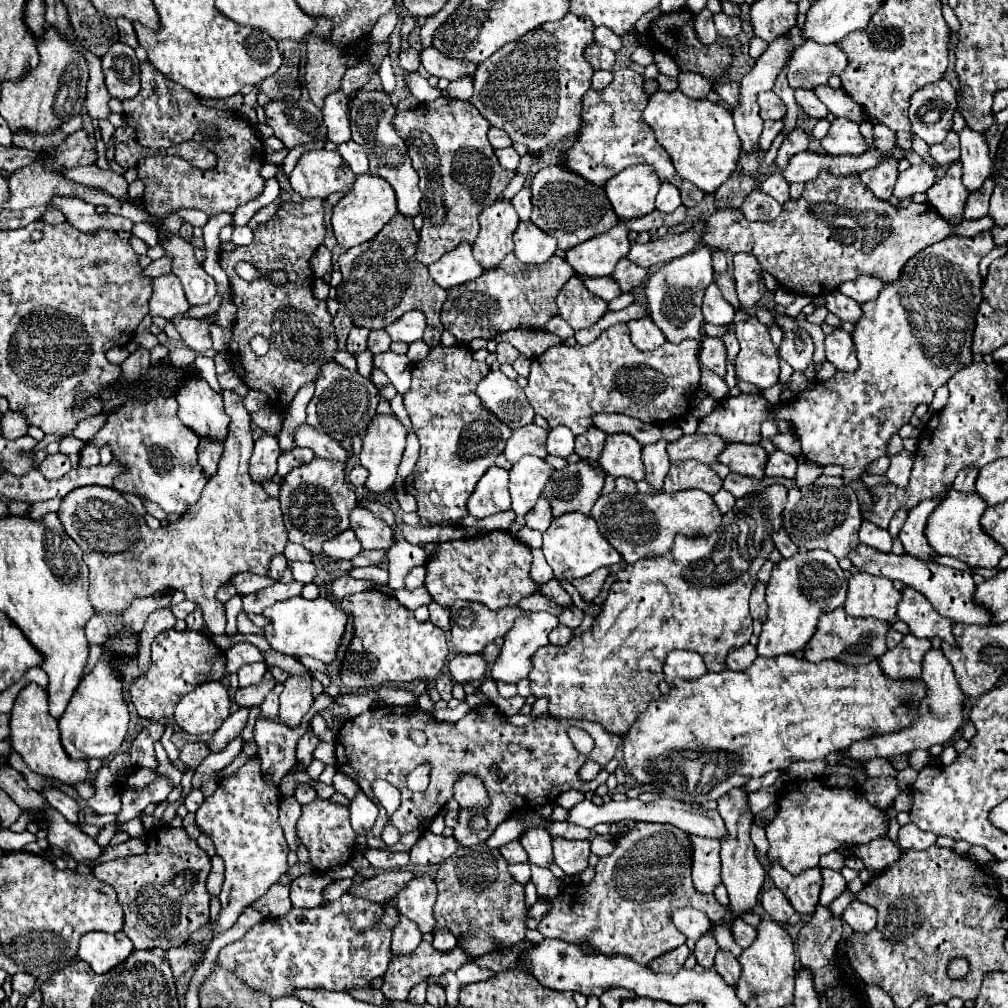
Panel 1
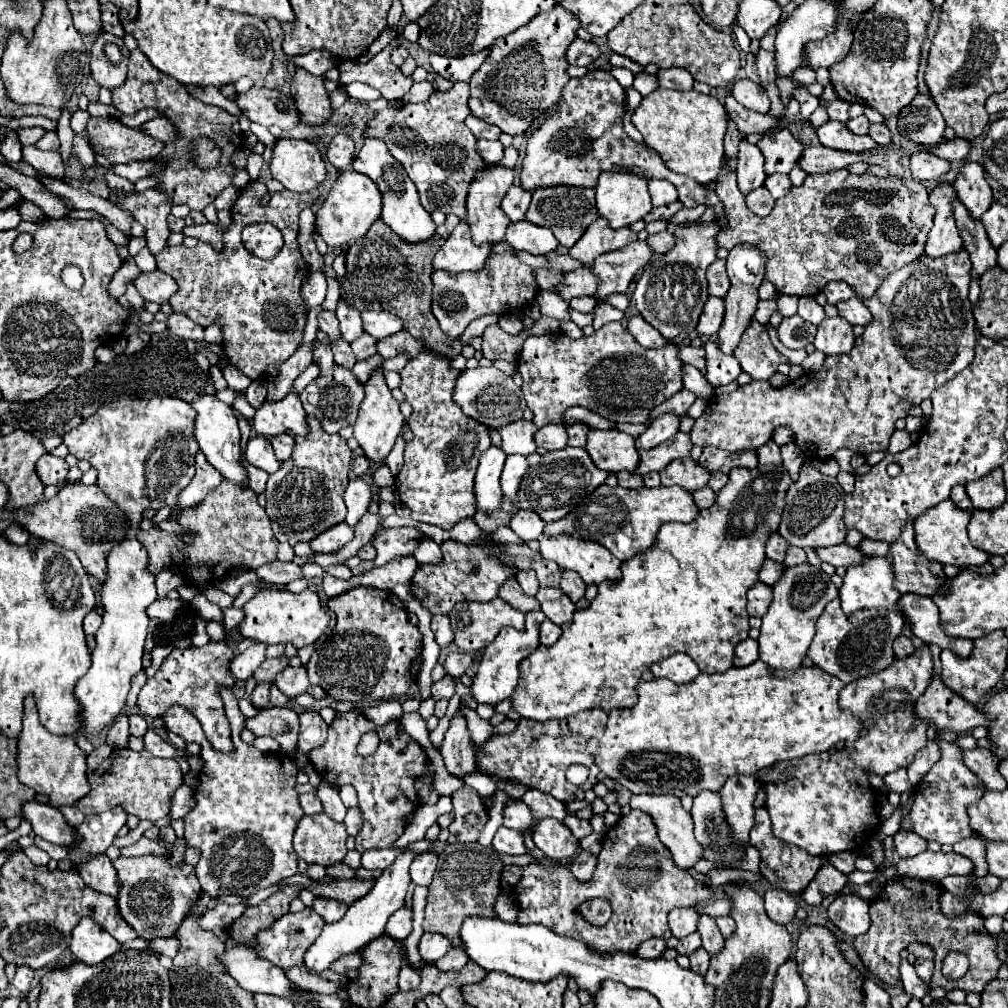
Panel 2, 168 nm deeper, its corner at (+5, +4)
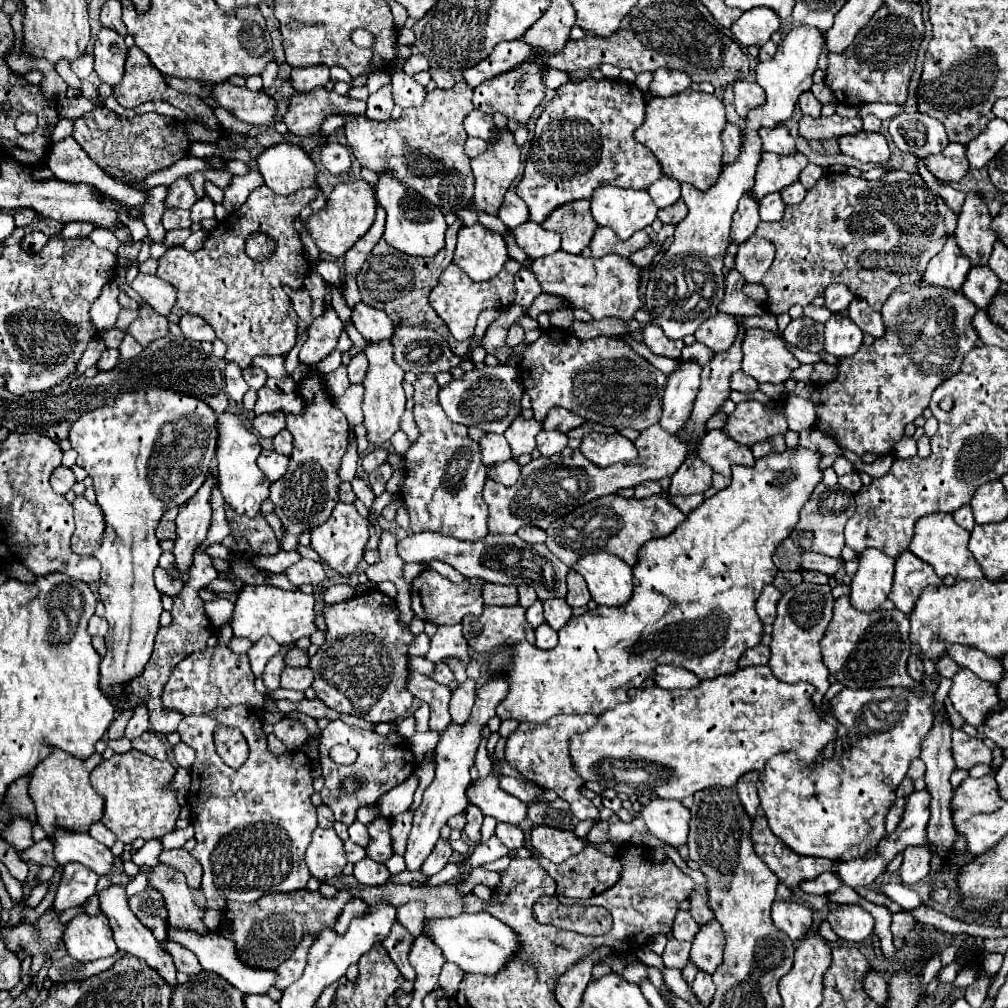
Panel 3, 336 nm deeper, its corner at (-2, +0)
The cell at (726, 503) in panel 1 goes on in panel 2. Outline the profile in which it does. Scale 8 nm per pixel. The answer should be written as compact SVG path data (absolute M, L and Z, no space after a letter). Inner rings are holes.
M704 486L704 488L700 488L700 490L694 490L692 496L694 496L694 502L696 502L700 508L710 508L710 506L714 506L714 502L716 502L716 492L710 490L708 486Z

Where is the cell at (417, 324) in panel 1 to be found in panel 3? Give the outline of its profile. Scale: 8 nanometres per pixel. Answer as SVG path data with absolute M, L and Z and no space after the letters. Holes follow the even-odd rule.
M357 302L353 306L351 320L367 342L387 340L393 336L393 330L395 330L393 322L389 320L389 316L383 310L371 308L365 302Z

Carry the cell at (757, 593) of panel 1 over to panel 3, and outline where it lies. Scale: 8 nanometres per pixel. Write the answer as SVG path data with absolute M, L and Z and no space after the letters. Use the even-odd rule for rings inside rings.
M773 584L763 588L763 592L761 592L759 600L757 600L757 614L759 614L763 624L773 624L773 620L775 620L775 608L777 608L777 602L779 602L781 596L783 594Z

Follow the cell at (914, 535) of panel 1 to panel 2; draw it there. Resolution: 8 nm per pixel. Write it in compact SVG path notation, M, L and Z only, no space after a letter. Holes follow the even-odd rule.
M914 520L906 522L902 534L894 544L890 544L890 556L894 558L894 586L900 594L914 592L922 596L934 596L936 588L944 576L940 562L930 562L918 550L914 542Z

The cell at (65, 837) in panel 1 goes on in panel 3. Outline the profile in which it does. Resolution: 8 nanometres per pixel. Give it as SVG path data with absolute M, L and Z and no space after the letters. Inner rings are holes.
M109 886L107 890L101 892L99 904L101 904L101 912L109 918L109 926L111 926L111 930L113 930L113 936L115 936L115 942L117 942L119 950L121 950L121 952L127 952L127 954L131 954L131 956L135 956L135 958L139 958L139 960L143 960L143 962L147 962L147 966L155 968L155 970L161 974L161 978L165 978L165 982L171 986L171 992L175 992L177 986L179 986L179 982L177 982L177 968L175 968L175 964L173 964L173 958L171 958L169 952L165 952L165 950L159 946L159 942L155 940L155 936L153 936L153 934L137 920L137 916L129 910L125 888L121 888L121 886Z

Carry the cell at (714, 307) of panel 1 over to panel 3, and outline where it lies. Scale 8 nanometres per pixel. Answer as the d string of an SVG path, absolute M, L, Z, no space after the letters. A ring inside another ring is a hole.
M715 314L713 318L709 318L709 322L703 322L699 328L697 328L697 342L705 344L711 352L725 352L729 350L729 346L733 346L735 338L737 338L737 324L735 324L735 318L729 316L729 314Z

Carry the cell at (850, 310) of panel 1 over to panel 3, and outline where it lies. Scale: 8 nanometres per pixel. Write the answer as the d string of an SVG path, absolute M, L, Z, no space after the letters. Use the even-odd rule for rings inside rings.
M855 298L855 300L849 304L847 314L849 314L849 318L851 318L865 334L871 334L873 338L881 338L881 336L885 334L885 326L883 326L881 314L875 312L865 300Z

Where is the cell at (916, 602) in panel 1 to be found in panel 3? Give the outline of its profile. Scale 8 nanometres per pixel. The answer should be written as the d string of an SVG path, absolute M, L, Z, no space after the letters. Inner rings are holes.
M955 644L955 646L949 648L949 656L951 656L961 668L967 668L967 670L971 670L973 674L977 674L979 678L983 678L983 680L987 680L987 682L993 682L993 684L997 684L997 682L1001 680L1001 674L1005 672L999 660L989 658L985 652L975 650L975 648L969 648L969 646Z

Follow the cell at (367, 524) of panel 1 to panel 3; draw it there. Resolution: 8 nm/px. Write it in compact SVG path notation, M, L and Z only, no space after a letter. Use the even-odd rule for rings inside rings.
M421 532L407 536L397 544L397 552L403 562L429 562L429 560L441 560L451 564L455 570L459 570L467 578L481 578L485 582L493 584L531 584L539 596L539 600L549 598L565 598L567 584L565 576L569 572L569 566L559 562L555 554L549 552L545 544L527 544L519 536L485 536L481 542L463 542L457 538L433 534L433 532Z

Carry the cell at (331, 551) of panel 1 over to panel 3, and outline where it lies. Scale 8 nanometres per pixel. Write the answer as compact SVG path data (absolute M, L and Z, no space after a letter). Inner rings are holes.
M337 502L331 518L321 526L317 526L317 530L311 530L311 548L329 568L339 572L341 576L351 576L353 572L357 572L357 566L363 560L367 540L369 540L369 520L357 514L353 504L345 502Z

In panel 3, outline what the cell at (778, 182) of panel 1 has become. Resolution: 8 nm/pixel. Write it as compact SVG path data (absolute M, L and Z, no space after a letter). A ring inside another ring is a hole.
M795 182L791 186L787 186L785 190L781 190L781 198L785 200L785 204L799 204L805 198L805 188L801 182Z

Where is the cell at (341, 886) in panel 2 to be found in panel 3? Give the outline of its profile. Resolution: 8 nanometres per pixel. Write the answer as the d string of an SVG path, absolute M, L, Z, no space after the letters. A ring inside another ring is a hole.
M297 890L293 894L265 894L265 898L259 898L253 904L227 902L219 932L235 942L237 956L241 958L241 962L245 962L245 966L275 970L279 964L291 958L303 936L315 936L325 926L333 926L337 914L341 914L349 898L349 892L337 892L333 900L327 900L319 892Z

